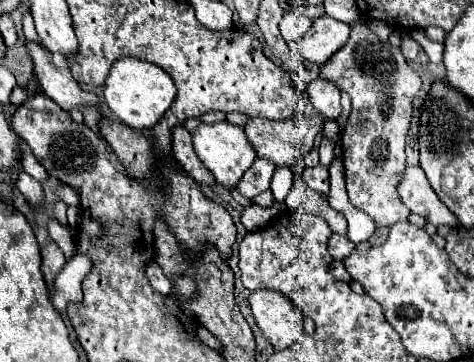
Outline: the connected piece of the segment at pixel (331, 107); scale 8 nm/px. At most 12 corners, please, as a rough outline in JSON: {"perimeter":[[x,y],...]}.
{"perimeter":[[317,78],[307,96],[323,120],[339,120],[343,112],[339,88]]}

